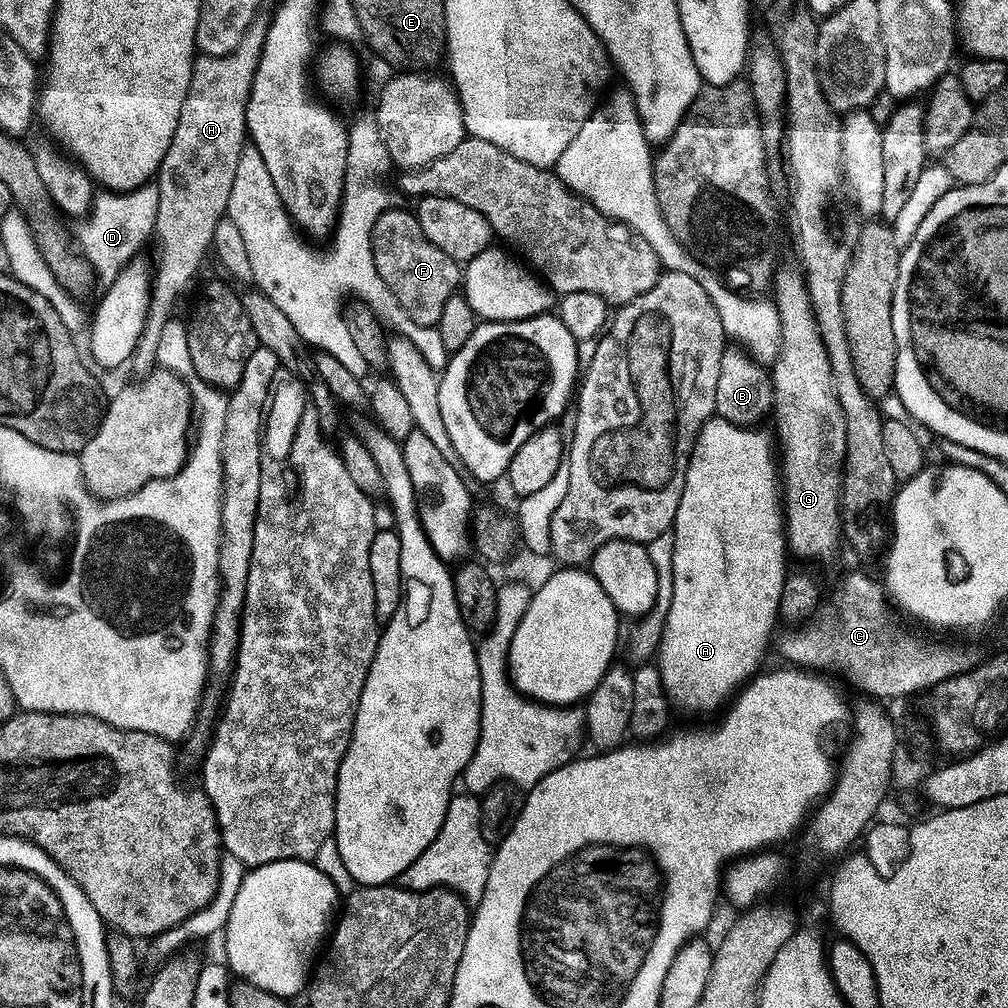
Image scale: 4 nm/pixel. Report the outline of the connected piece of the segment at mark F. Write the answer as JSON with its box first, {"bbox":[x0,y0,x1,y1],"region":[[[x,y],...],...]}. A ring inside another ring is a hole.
{"bbox":[372,206,462,326],"region":[[[393,206],[382,213],[376,223],[372,249],[378,274],[398,298],[400,305],[410,314],[415,324],[434,326],[442,318],[446,298],[457,295],[462,284],[462,268],[457,260],[440,250],[423,233],[415,211]]]}

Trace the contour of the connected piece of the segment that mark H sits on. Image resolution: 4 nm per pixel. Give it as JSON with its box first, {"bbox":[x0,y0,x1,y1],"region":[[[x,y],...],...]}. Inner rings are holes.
{"bbox":[130,18,268,374],"region":[[[257,18],[252,21],[250,27],[242,34],[242,42],[238,42],[238,46],[234,46],[234,50],[230,50],[230,54],[225,56],[205,56],[197,55],[192,61],[192,73],[190,74],[190,90],[186,90],[186,102],[182,102],[182,114],[178,114],[178,126],[174,130],[174,138],[170,142],[170,150],[166,150],[166,158],[162,158],[160,163],[160,171],[158,179],[155,181],[158,186],[158,218],[156,219],[156,230],[154,233],[154,244],[156,240],[156,268],[154,264],[154,275],[150,280],[150,295],[148,297],[148,313],[144,319],[144,329],[138,338],[136,348],[130,357],[130,365],[139,374],[147,374],[157,365],[160,351],[158,350],[158,342],[162,338],[162,330],[168,325],[168,321],[173,319],[174,312],[172,307],[176,304],[176,299],[184,292],[184,287],[191,282],[196,276],[196,271],[200,268],[200,263],[204,260],[204,255],[210,252],[213,247],[212,239],[214,238],[215,226],[218,225],[220,219],[226,216],[228,211],[228,203],[230,202],[230,186],[234,186],[234,170],[238,170],[238,158],[242,154],[246,143],[246,133],[248,131],[248,123],[246,122],[246,106],[248,105],[248,95],[252,89],[252,82],[256,67],[260,61],[262,54],[262,46],[266,42],[266,34],[268,33],[268,20]]]}

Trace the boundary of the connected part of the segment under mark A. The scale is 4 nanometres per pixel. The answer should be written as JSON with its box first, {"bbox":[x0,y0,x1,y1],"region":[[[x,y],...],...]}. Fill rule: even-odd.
{"bbox":[658,415,786,712],"region":[[[713,415],[711,420],[708,420],[702,426],[702,430],[698,434],[696,444],[692,448],[692,454],[688,458],[688,469],[686,470],[685,486],[682,490],[682,498],[678,502],[678,510],[676,511],[676,521],[672,523],[670,535],[672,537],[672,545],[674,546],[674,554],[672,555],[672,601],[670,602],[670,610],[664,619],[664,633],[660,639],[660,646],[658,649],[658,667],[660,669],[660,677],[664,683],[664,688],[668,691],[668,699],[673,705],[676,704],[680,708],[685,708],[688,712],[712,712],[715,708],[723,709],[735,697],[737,691],[744,687],[753,676],[761,671],[762,665],[760,663],[764,660],[764,655],[770,652],[770,641],[773,639],[774,631],[772,627],[778,624],[778,617],[780,614],[780,599],[782,598],[782,590],[784,589],[784,582],[786,579],[786,571],[784,572],[784,556],[786,557],[786,537],[784,535],[785,519],[782,515],[782,480],[778,475],[778,460],[772,457],[772,444],[774,448],[774,440],[771,435],[767,436],[764,432],[756,432],[751,427],[740,427],[732,425],[728,421],[724,421],[720,416]]]}

